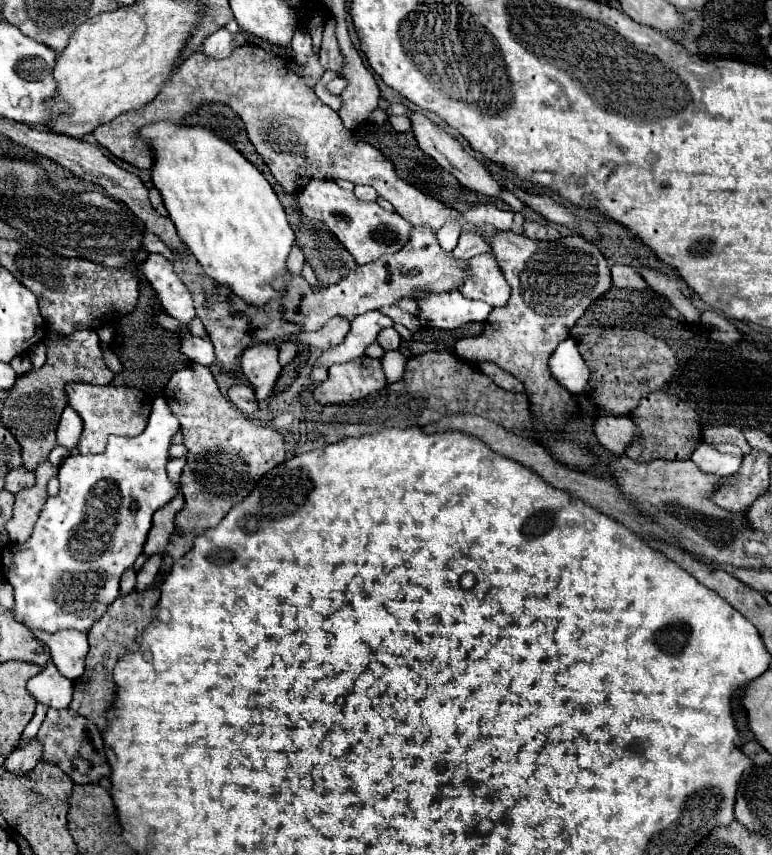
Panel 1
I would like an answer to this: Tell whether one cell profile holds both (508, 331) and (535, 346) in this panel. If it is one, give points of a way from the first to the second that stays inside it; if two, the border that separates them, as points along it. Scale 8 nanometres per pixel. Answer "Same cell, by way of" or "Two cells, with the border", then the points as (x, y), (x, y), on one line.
Same cell, by way of (520, 337)

